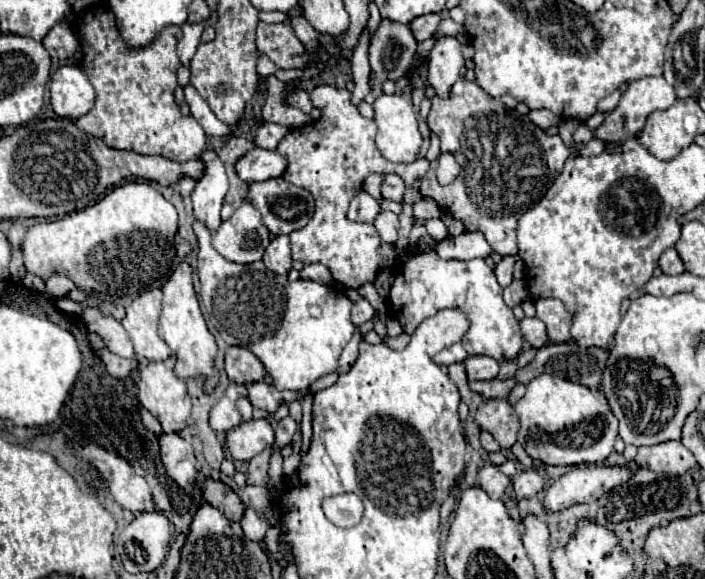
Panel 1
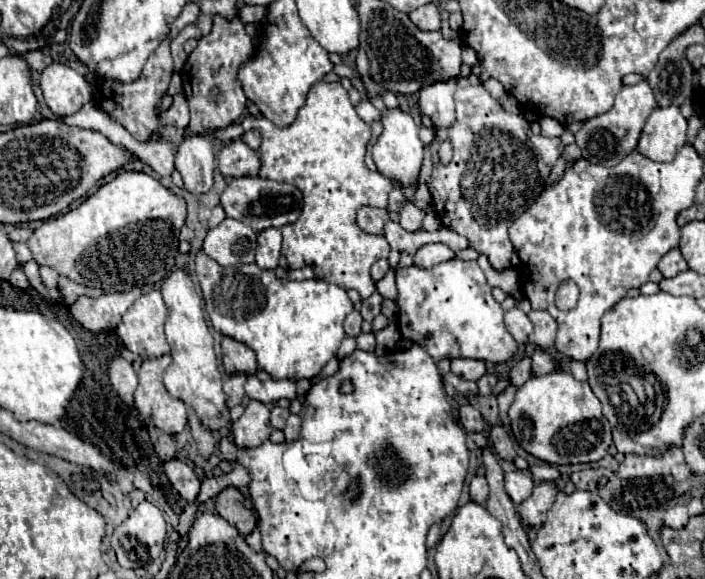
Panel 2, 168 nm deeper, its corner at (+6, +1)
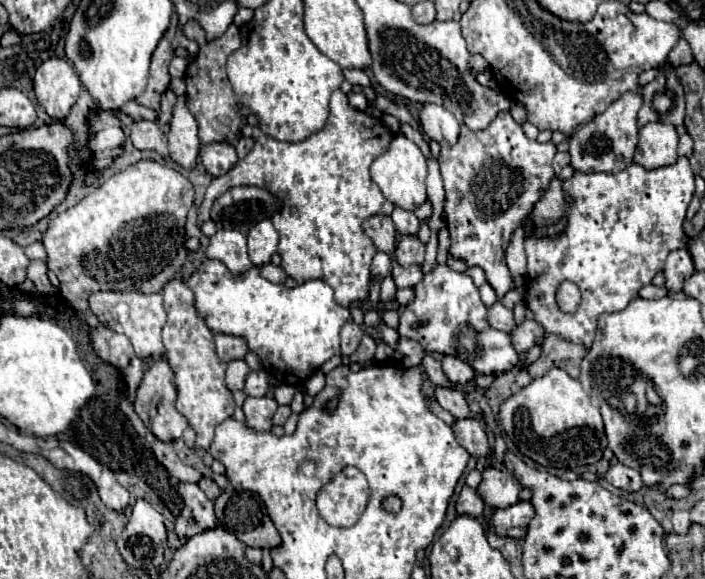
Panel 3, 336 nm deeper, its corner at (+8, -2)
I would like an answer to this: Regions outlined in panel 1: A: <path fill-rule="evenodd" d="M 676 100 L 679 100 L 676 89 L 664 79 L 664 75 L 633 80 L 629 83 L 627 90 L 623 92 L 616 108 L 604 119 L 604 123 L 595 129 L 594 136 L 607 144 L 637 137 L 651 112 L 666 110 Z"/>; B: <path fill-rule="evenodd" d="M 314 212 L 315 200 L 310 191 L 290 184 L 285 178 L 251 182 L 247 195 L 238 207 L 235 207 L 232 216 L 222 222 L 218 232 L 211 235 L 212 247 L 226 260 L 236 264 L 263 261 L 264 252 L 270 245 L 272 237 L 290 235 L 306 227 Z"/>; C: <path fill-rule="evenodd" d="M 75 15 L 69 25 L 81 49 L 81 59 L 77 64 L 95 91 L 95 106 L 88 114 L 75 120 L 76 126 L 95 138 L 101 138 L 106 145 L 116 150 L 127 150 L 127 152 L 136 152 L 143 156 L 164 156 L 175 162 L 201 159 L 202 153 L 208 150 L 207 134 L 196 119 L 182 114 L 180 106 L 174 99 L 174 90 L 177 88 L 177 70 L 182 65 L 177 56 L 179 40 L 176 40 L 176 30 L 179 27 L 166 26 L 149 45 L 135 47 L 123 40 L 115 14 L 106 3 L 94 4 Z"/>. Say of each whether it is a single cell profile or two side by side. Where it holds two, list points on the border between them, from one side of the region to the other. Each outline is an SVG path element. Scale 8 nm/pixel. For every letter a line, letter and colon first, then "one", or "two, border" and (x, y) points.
A: one
B: two, border (245, 196), (261, 214), (261, 221), (272, 236)
C: one

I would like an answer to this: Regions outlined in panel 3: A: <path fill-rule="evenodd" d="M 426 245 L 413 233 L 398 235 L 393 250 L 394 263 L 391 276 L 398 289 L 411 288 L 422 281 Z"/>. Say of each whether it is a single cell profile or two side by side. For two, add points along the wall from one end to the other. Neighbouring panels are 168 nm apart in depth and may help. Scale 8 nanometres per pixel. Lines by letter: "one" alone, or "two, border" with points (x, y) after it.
A: two, border (394, 262), (405, 267), (413, 263), (422, 264)

